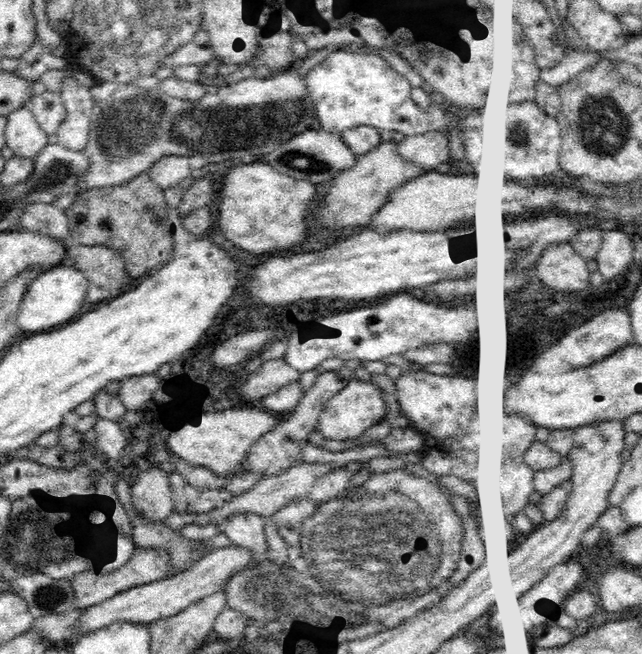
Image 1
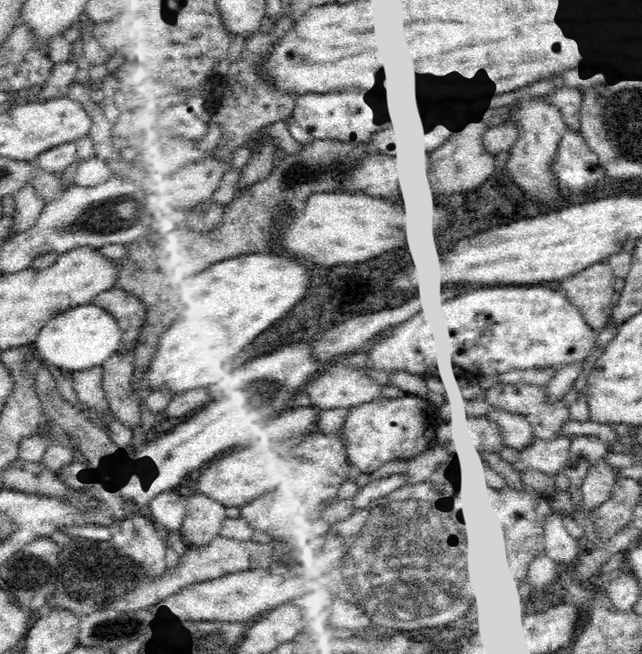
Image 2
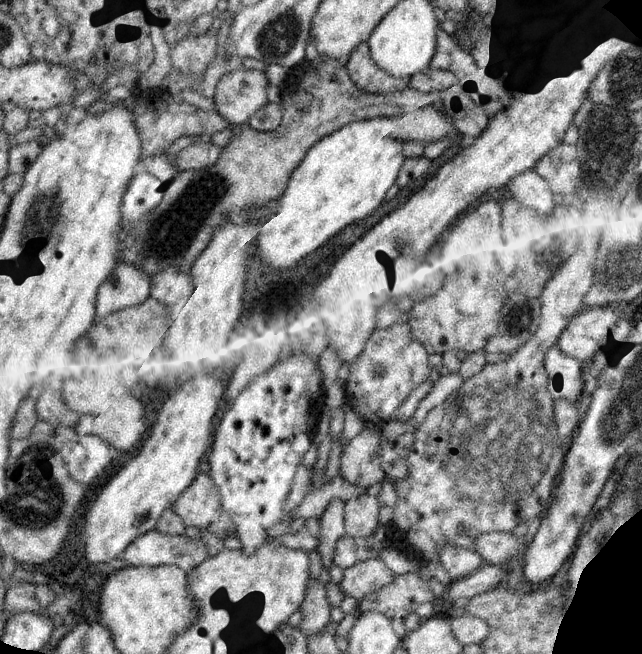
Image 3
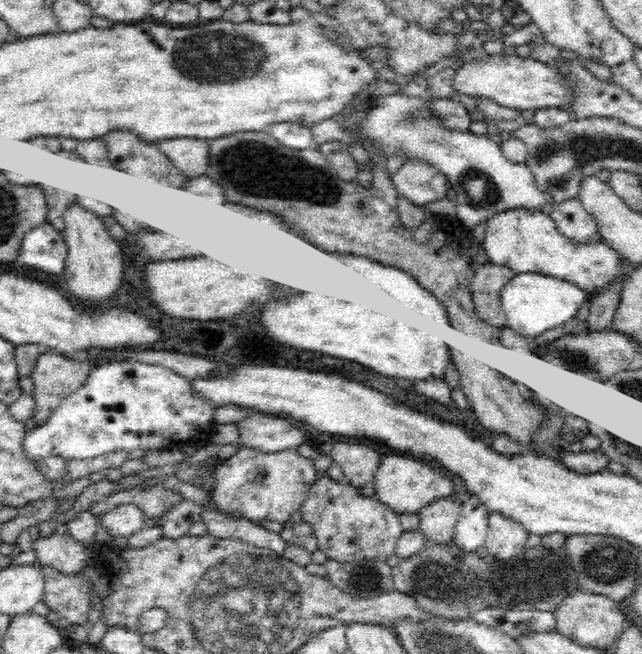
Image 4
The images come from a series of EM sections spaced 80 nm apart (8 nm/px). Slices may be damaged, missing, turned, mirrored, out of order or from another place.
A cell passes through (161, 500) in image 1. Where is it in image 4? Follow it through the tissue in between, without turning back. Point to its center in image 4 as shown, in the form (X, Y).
(437, 522)

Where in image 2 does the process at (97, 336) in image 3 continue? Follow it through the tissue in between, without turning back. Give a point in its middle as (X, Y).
(463, 163)

